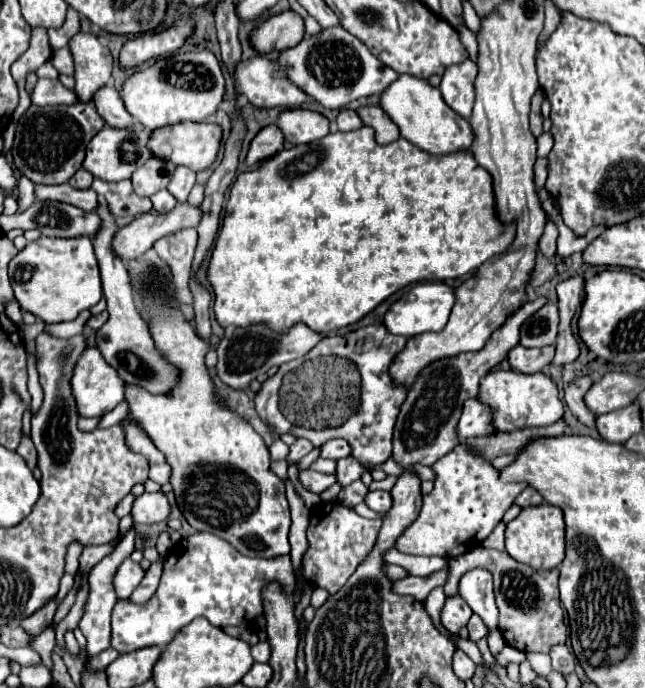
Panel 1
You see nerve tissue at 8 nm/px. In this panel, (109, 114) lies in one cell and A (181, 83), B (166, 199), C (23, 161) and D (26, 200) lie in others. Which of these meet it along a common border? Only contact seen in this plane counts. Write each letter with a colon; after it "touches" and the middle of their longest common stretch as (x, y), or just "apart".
A: touches (125, 107)
B: apart
C: touches (99, 113)
D: apart

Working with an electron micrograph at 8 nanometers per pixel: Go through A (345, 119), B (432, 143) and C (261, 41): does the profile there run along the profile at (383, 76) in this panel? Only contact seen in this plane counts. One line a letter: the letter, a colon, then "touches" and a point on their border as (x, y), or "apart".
A: touches (344, 106)
B: touches (389, 85)
C: touches (293, 46)

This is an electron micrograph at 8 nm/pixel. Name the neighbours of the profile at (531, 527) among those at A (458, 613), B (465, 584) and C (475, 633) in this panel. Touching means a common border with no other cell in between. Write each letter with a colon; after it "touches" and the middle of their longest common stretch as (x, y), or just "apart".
A: apart
B: apart
C: apart

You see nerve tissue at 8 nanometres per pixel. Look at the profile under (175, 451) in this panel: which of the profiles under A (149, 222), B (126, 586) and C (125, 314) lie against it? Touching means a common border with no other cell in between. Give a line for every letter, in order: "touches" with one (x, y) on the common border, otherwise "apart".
A: touches (135, 260)
B: apart
C: touches (152, 342)

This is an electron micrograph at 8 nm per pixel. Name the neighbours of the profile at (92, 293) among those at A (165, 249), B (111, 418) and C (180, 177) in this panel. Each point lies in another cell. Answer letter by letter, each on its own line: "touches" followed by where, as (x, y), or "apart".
A: apart
B: apart
C: apart

